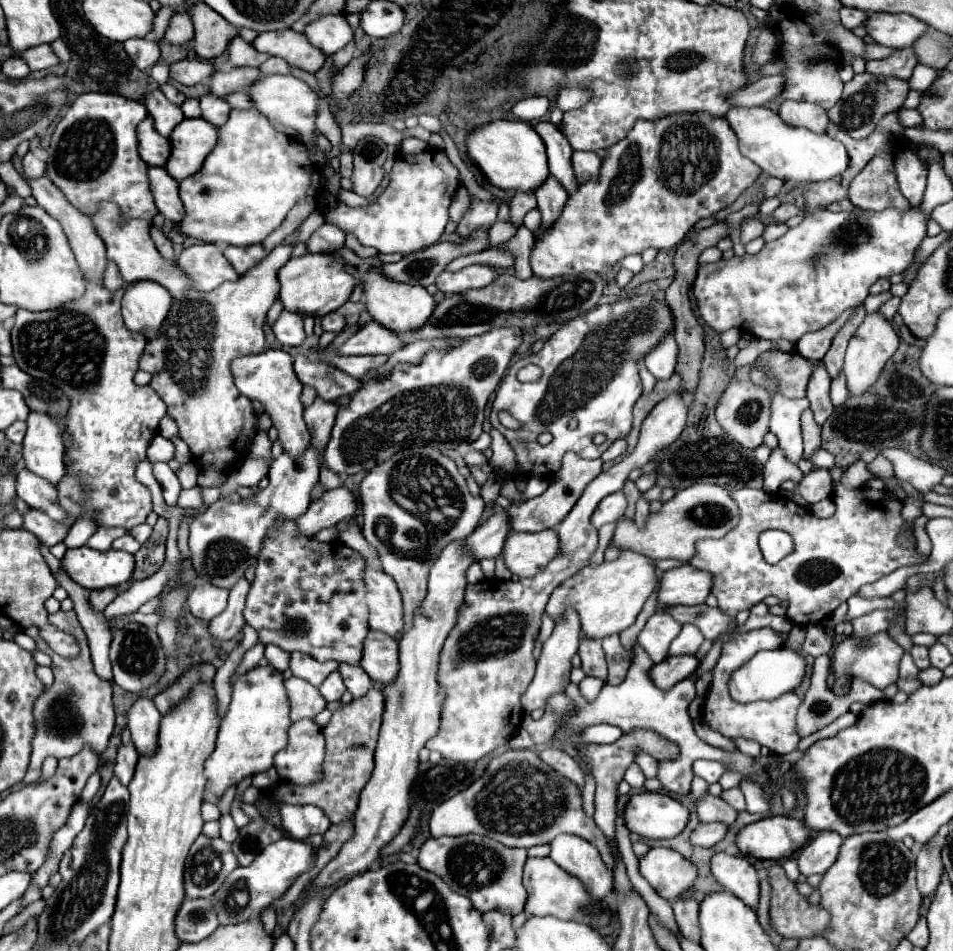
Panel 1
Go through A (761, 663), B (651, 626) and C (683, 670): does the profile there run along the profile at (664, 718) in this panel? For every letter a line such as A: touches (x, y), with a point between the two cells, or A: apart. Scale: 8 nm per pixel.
A: apart
B: touches (646, 652)
C: touches (668, 688)

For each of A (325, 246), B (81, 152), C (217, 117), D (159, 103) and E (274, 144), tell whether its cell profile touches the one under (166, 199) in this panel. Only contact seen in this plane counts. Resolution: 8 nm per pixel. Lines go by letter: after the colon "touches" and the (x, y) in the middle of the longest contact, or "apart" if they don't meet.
A: apart
B: touches (150, 191)
C: apart
D: apart
E: touches (182, 204)

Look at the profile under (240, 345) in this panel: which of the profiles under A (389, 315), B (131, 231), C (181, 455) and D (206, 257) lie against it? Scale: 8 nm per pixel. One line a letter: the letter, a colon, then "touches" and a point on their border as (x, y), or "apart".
A: apart
B: touches (182, 296)
C: touches (187, 446)
D: touches (216, 286)

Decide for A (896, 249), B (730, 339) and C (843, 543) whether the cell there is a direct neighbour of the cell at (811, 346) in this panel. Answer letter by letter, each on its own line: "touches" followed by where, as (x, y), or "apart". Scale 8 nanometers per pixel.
A: touches (825, 326)
B: apart
C: apart

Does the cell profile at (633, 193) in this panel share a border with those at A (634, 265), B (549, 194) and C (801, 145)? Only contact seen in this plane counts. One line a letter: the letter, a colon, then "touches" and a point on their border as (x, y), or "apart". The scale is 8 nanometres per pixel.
A: touches (626, 256)
B: touches (558, 216)
C: touches (739, 147)

